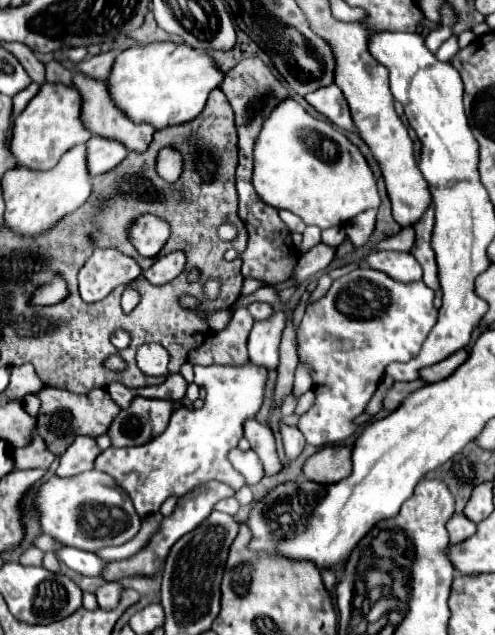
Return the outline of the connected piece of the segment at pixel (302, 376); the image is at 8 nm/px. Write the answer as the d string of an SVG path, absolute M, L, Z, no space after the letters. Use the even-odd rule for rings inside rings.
M298 364L296 376L294 376L294 392L296 392L296 396L302 396L310 388L312 388L312 372L310 372L308 366Z

